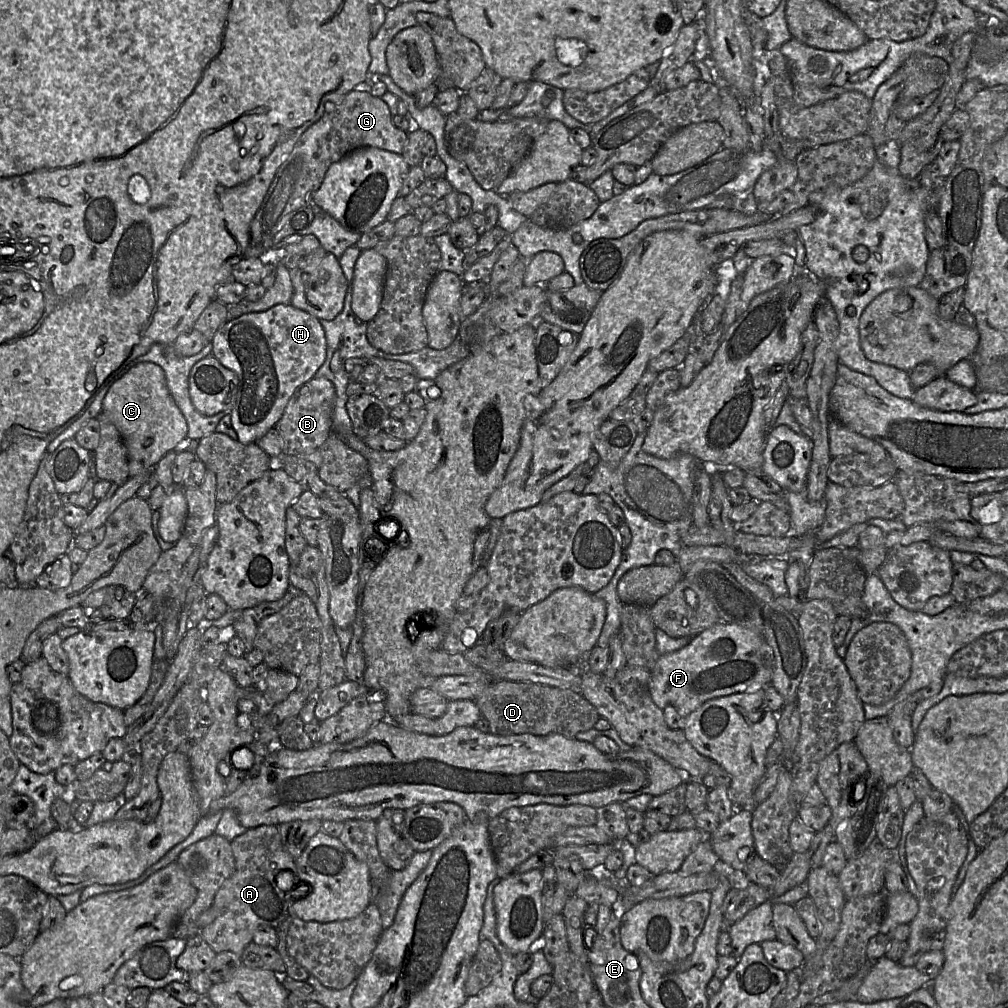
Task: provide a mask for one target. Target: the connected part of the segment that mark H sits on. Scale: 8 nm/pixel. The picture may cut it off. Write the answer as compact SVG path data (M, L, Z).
M277 304L262 312L241 315L226 321L212 339L212 355L239 379L236 401L230 410L233 428L242 444L255 443L281 419L295 391L314 378L326 359L326 337L318 318L290 304Z

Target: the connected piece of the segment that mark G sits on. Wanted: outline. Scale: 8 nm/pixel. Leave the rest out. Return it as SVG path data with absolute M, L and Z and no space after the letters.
M367 87L350 91L299 138L288 158L278 168L274 179L250 223L246 257L272 256L273 237L283 227L287 215L301 207L311 206L313 194L321 186L329 166L348 153L364 147L376 147L396 154L403 151L408 132L392 123L387 104L371 95Z

